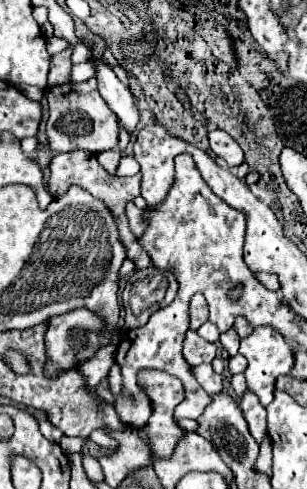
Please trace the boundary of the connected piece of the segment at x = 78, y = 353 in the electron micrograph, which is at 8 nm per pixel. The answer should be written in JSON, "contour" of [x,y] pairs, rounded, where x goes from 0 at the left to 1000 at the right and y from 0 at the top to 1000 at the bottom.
{"contour":[[[248,630],[202,646],[169,646],[150,663],[150,728],[156,728],[143,744],[150,773],[182,773],[195,761],[241,757],[261,740],[293,736],[332,708],[352,703],[378,708],[384,699],[391,699],[391,683],[345,679],[332,646],[280,630]]]}

